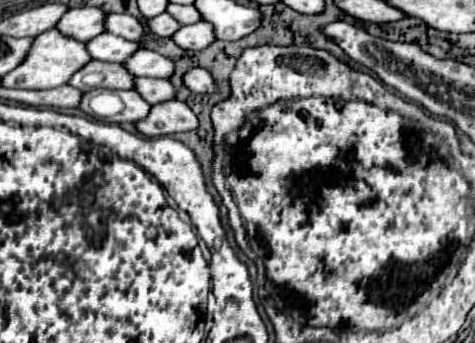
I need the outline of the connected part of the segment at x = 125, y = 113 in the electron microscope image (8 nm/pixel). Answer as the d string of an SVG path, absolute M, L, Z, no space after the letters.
M116 91L116 95L122 99L124 109L116 115L104 117L104 121L108 121L108 123L124 123L124 121L136 123L138 119L144 119L148 115L150 105L136 91Z

